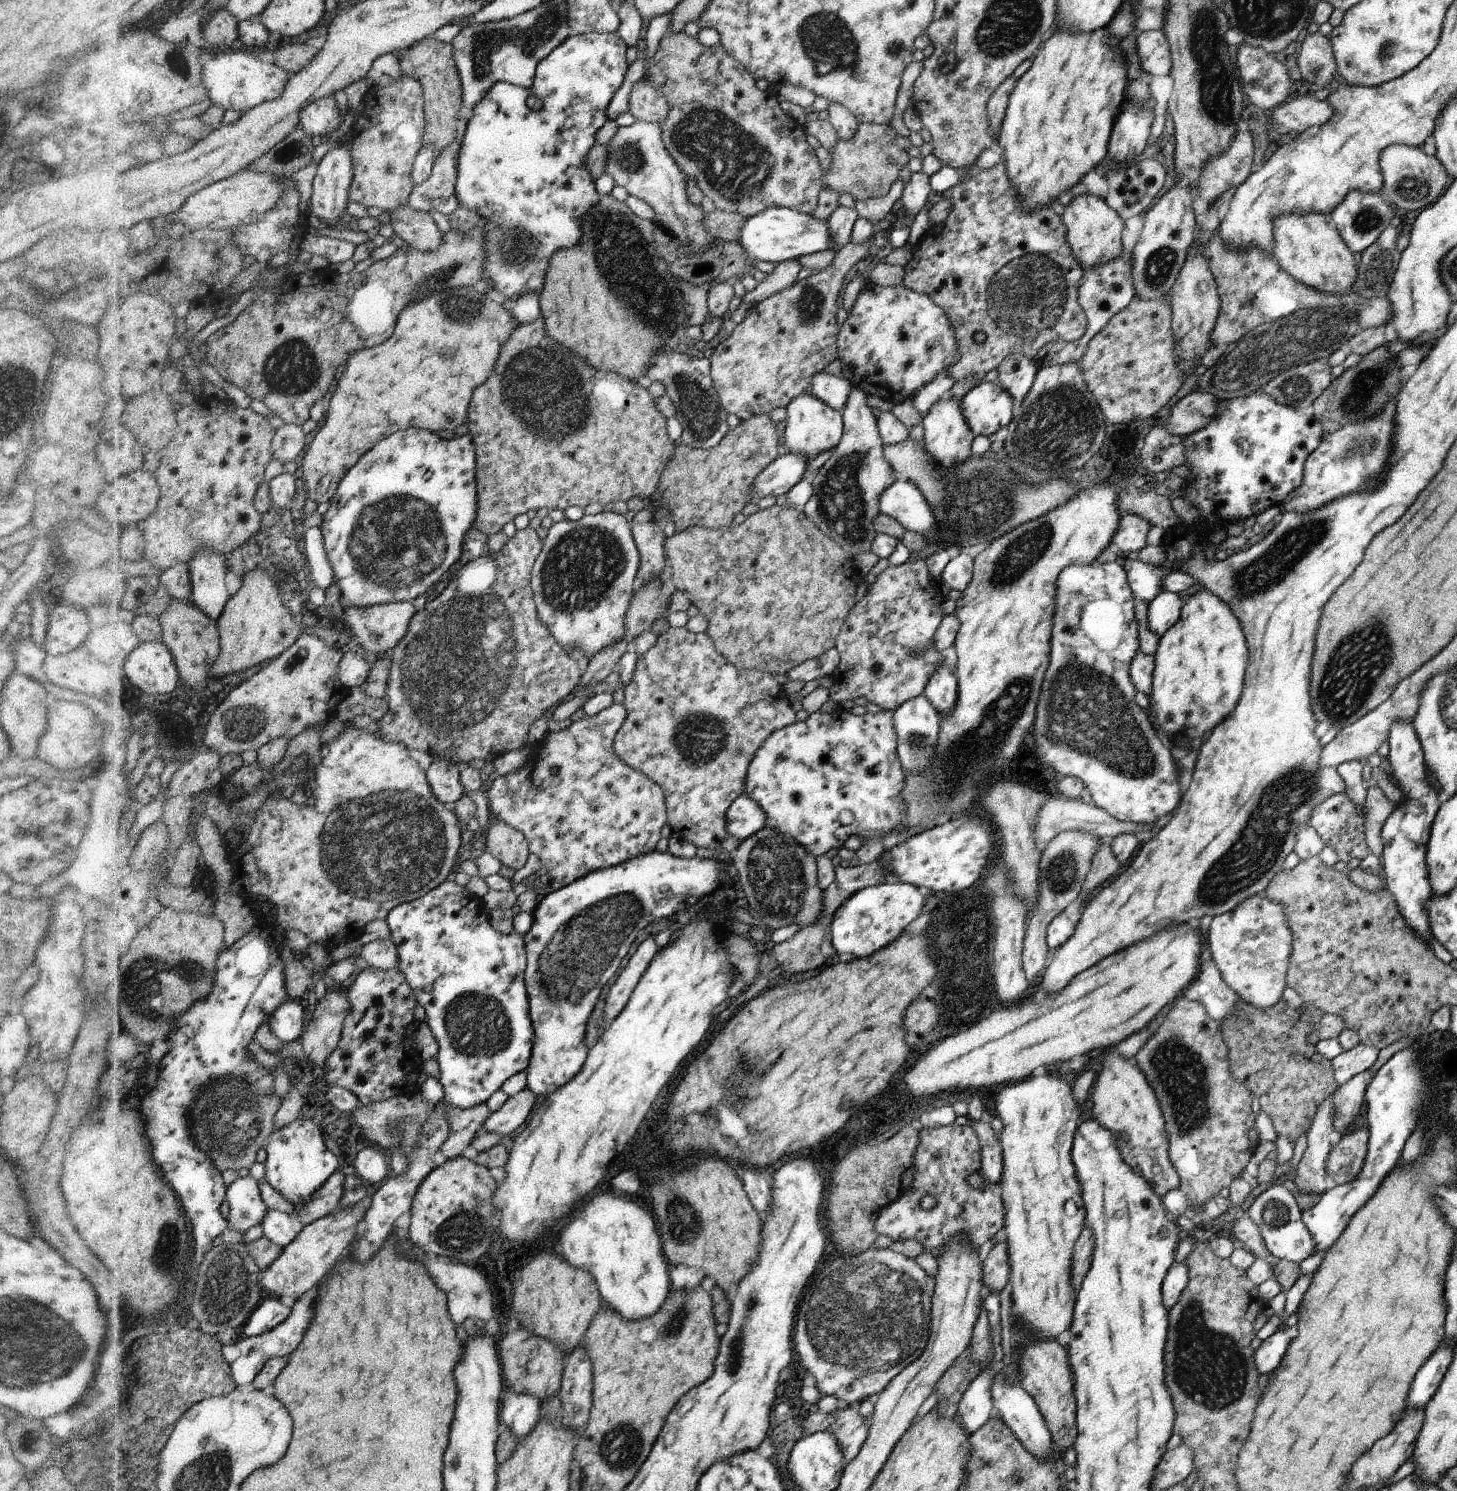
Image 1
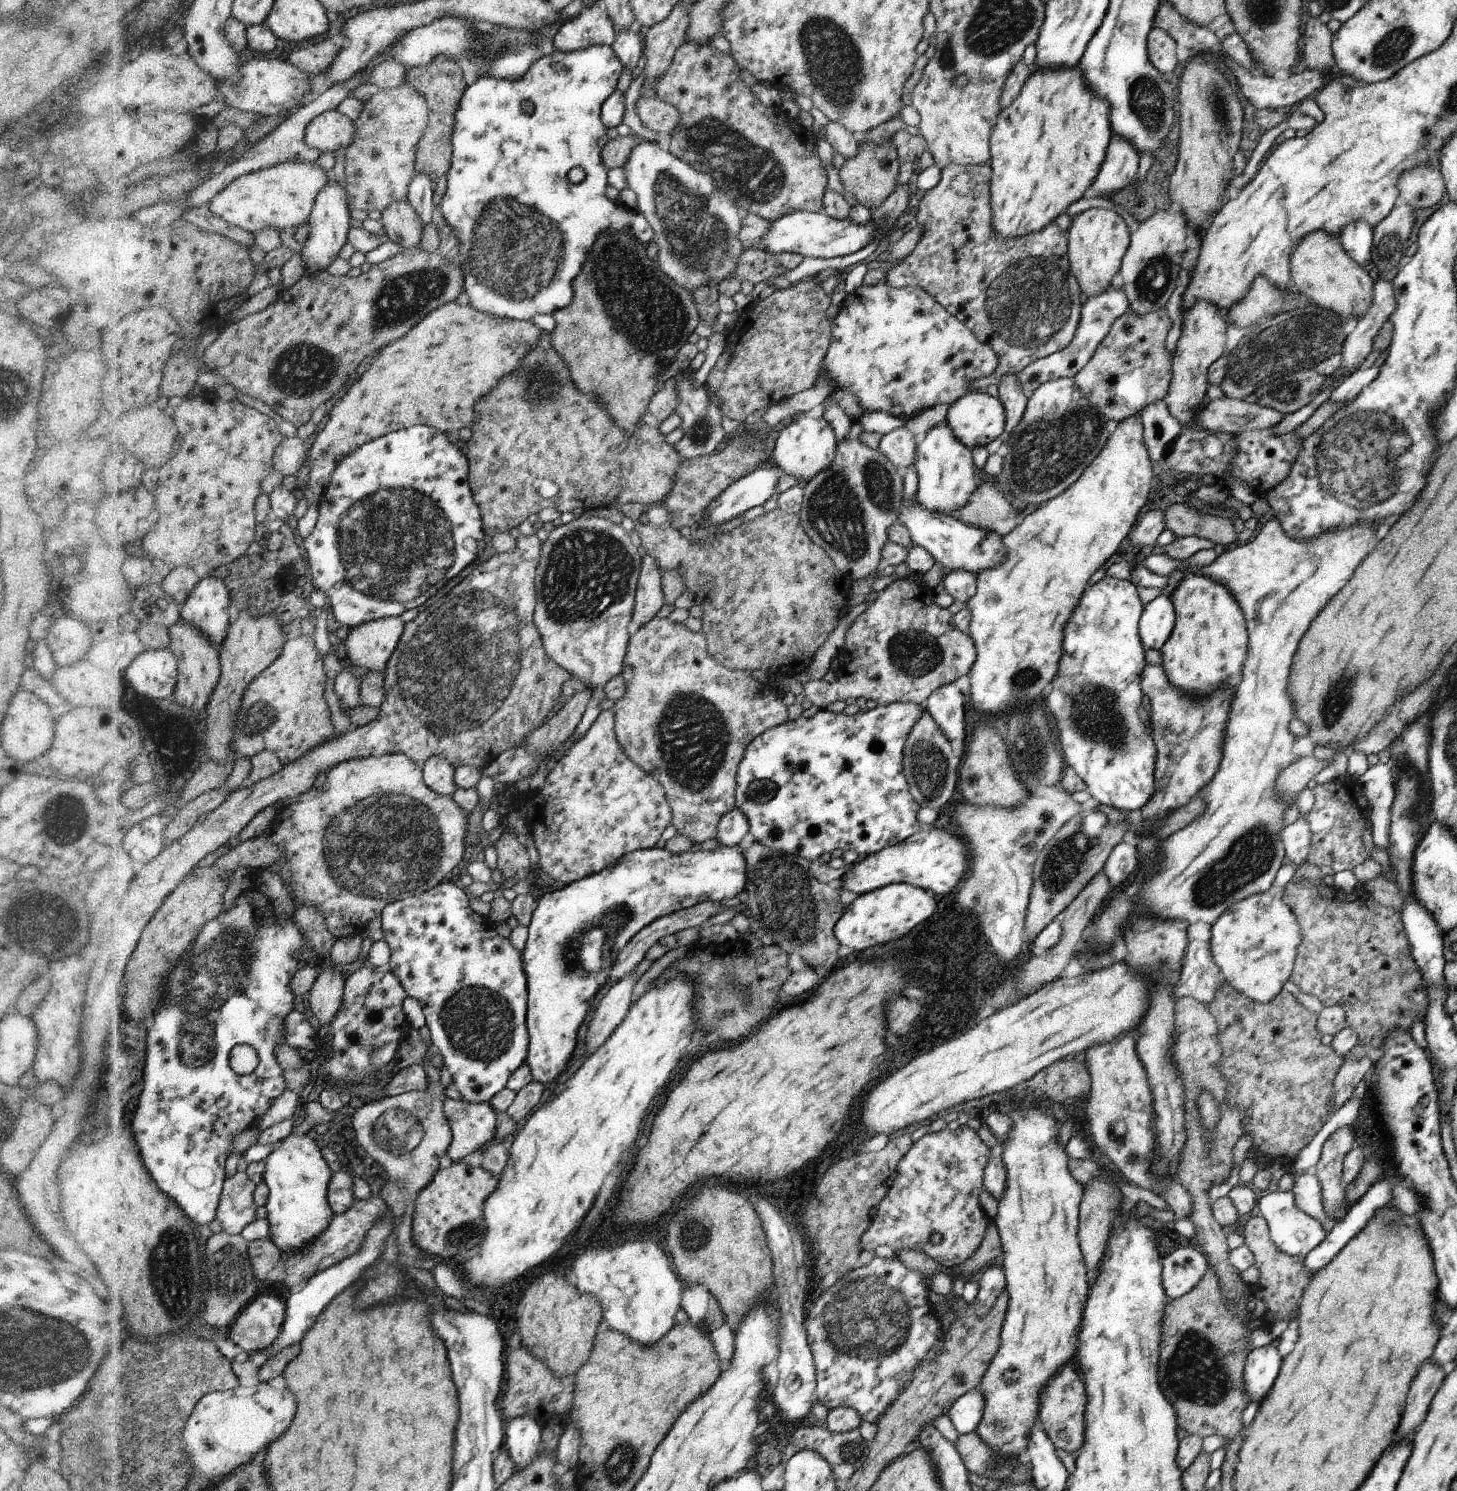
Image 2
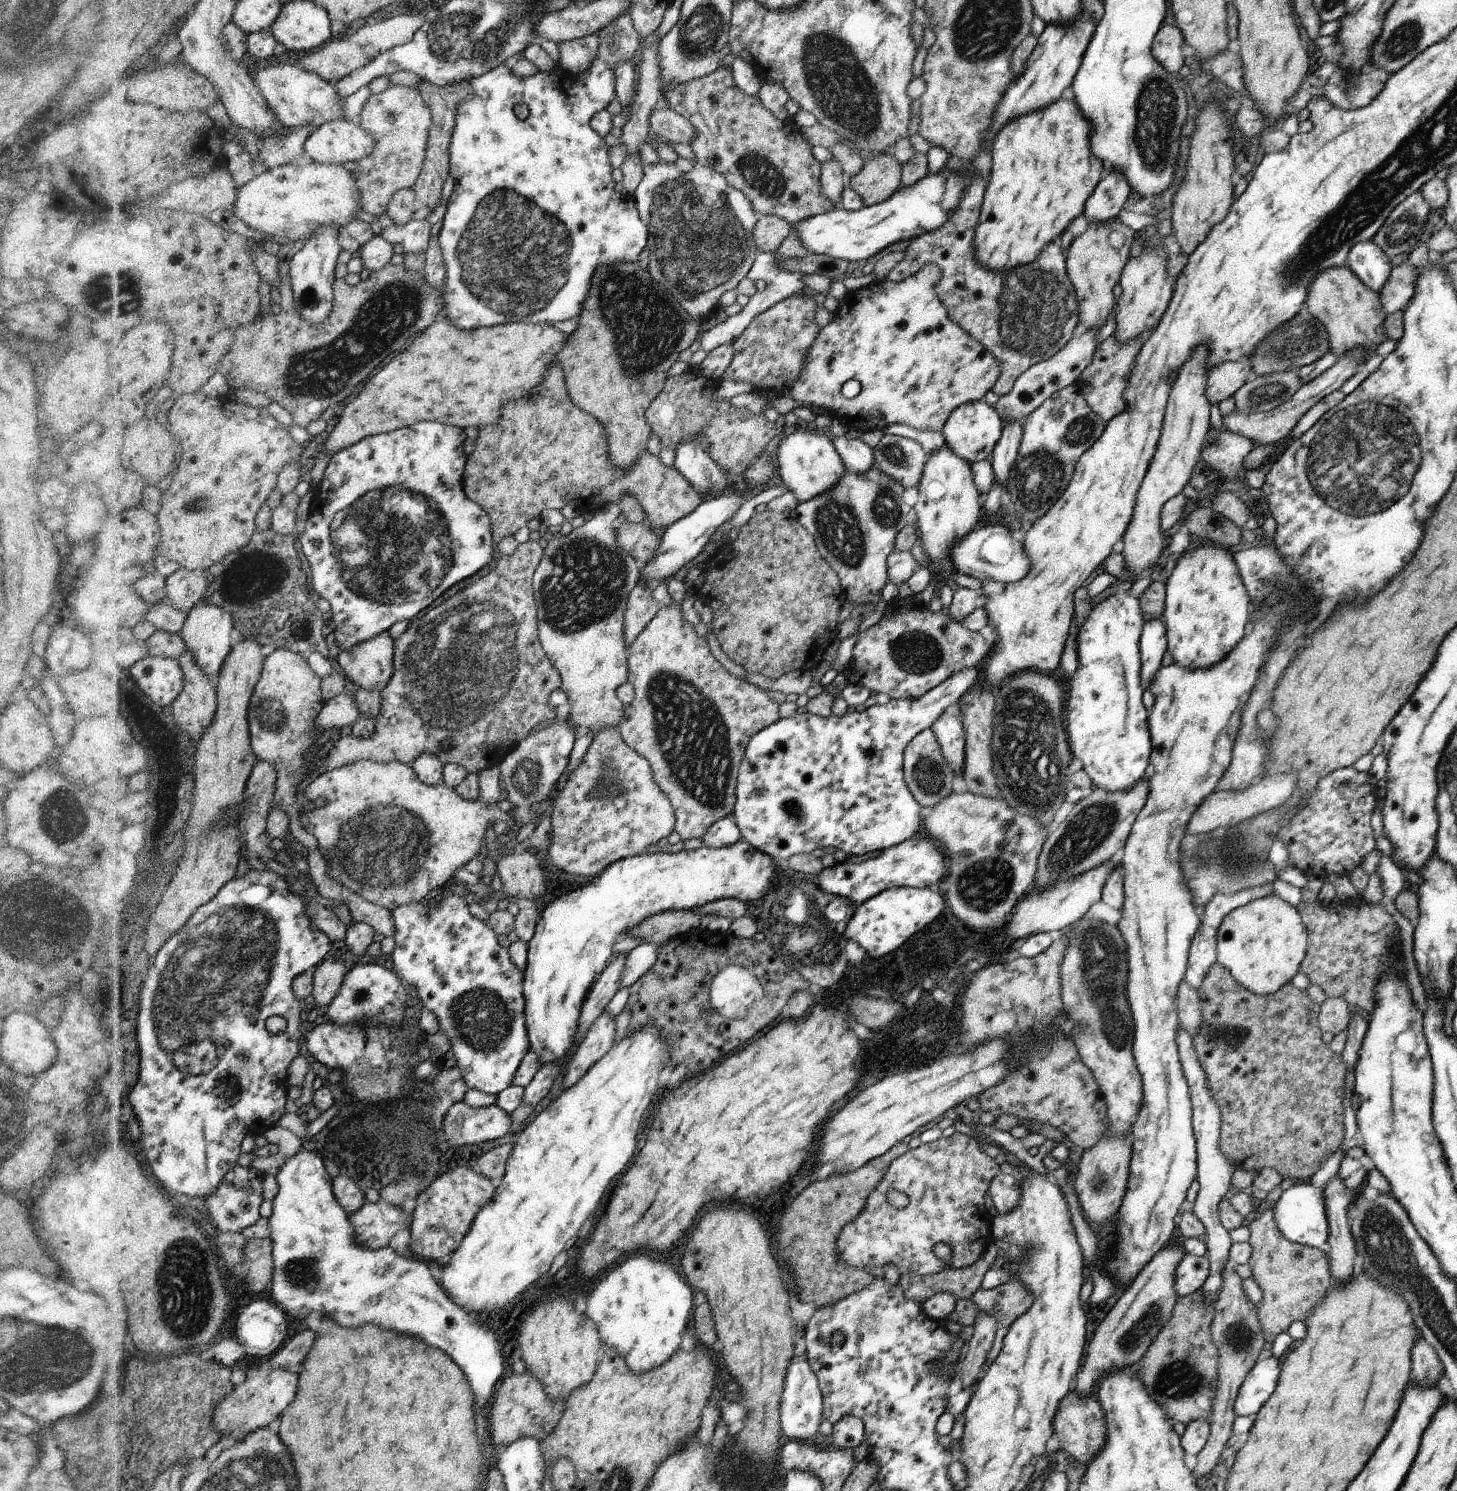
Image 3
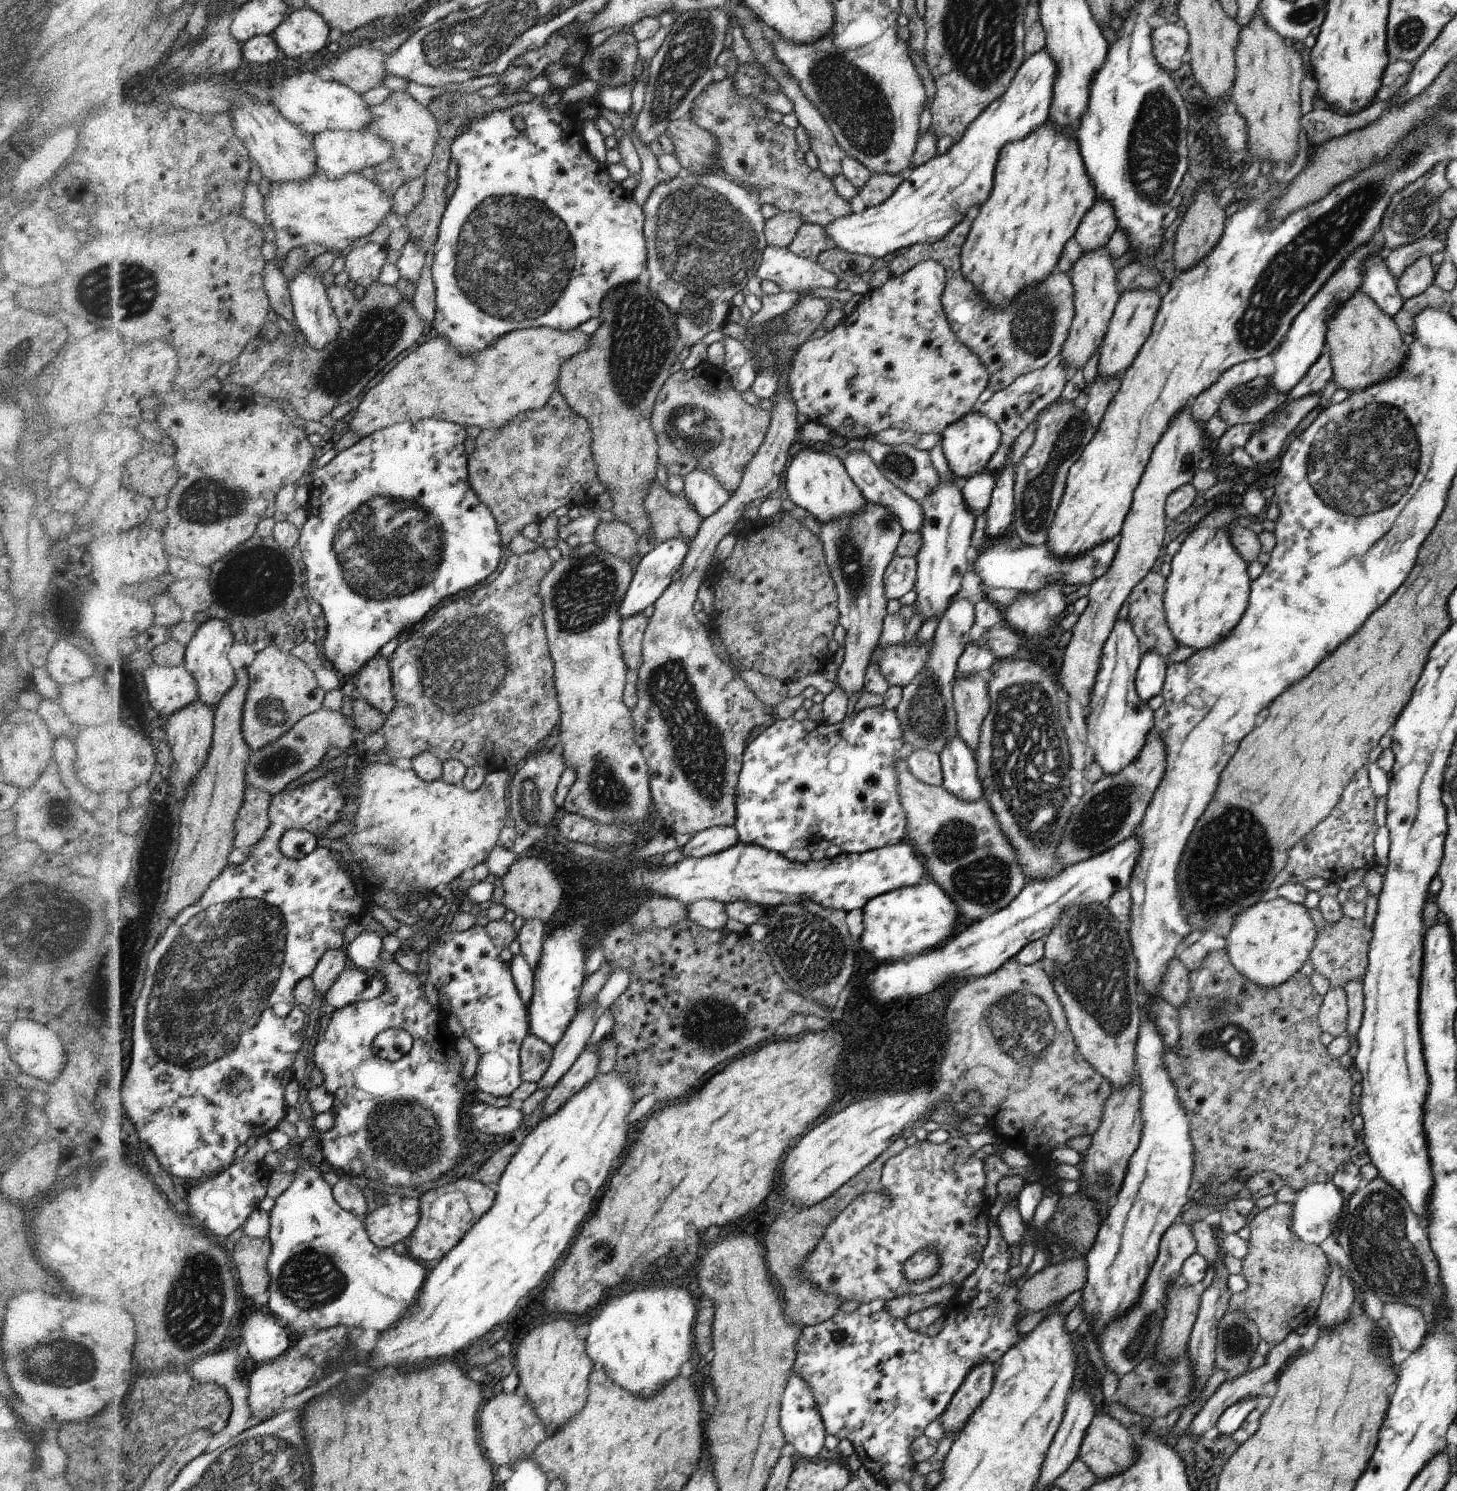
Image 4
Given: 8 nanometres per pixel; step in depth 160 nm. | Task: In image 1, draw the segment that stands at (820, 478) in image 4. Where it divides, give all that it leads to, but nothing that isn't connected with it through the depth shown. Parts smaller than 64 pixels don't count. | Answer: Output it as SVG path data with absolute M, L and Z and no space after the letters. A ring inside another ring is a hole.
M802 393L787 404L788 417L784 428L785 445L788 453L801 454L810 459L826 450L834 450L844 434L844 414L828 406L813 394Z

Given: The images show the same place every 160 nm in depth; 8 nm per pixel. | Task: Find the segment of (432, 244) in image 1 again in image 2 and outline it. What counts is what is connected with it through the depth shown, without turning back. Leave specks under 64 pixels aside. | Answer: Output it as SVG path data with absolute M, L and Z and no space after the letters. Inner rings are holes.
M407 201L390 204L382 213L384 229L390 241L402 248L419 247L424 225Z

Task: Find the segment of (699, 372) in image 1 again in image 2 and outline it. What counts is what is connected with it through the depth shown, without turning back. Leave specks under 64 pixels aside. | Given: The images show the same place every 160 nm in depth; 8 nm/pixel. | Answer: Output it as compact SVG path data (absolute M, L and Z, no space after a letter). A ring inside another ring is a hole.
M683 370L681 373L678 372L674 377L677 380L674 384L679 397L679 406L674 413L679 415L682 419L680 427L682 428L684 435L682 440L673 448L682 460L708 457L723 446L724 442L729 438L721 426L723 417L721 411L717 406L711 403L707 396L707 392L710 390L706 388L706 385L697 389L693 385L693 374L694 373L691 371L688 372L688 370Z

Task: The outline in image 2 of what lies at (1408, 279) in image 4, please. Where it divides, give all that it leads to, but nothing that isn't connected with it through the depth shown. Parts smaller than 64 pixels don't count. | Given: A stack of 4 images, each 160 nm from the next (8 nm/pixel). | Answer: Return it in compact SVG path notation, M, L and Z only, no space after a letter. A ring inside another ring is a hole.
M1377 280L1373 287L1373 304L1370 311L1358 319L1356 330L1348 334L1341 347L1342 363L1331 377L1325 380L1322 389L1327 389L1335 380L1350 377L1359 370L1366 358L1373 352L1374 340L1395 312L1396 306L1392 282ZM1227 397L1222 400L1209 401L1199 416L1196 417L1196 424L1200 424L1207 432L1221 431L1222 433L1242 433L1243 431L1256 431L1259 429L1270 429L1276 427L1286 416L1275 409L1262 407L1251 402L1251 400L1235 400Z

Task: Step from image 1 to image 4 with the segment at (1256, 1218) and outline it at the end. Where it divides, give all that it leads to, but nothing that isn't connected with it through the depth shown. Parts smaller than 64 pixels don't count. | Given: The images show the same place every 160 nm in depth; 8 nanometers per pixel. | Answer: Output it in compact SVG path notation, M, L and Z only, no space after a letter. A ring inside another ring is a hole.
M1332 1181L1311 1183L1298 1191L1293 1204L1293 1233L1308 1244L1320 1245L1334 1232L1335 1219L1342 1211L1343 1197Z

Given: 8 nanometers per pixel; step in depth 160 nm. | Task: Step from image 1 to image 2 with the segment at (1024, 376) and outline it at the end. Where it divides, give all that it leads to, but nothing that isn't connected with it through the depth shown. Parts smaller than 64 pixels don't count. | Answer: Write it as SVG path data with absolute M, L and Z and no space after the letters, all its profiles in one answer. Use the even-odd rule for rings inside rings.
M1017 374L1003 377L1003 382L998 388L999 400L1004 404L1005 412L1008 414L1003 437L1006 441L1008 436L1012 435L1012 432L1018 427L1018 424L1022 422L1028 400L1023 396L1021 387L1017 382Z

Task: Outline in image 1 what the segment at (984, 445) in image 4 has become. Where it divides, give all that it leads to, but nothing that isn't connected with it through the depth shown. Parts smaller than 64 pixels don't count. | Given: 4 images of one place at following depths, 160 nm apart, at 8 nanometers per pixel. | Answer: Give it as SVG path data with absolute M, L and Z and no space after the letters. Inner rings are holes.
M999 380L980 382L972 387L960 401L965 419L975 437L985 437L998 432L1012 422L1017 406L1012 396Z

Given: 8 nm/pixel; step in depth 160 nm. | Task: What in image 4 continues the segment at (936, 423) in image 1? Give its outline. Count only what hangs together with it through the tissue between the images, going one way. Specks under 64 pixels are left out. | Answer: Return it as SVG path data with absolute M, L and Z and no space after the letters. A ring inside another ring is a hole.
M952 474L952 480L940 480L934 492L920 502L924 520L920 528L922 548L918 550L917 578L915 582L916 602L913 609L923 621L934 616L944 615L952 601L961 590L962 579L968 572L968 561L972 558L968 554L971 548L971 539L975 530L976 516L966 504L963 493L963 481Z

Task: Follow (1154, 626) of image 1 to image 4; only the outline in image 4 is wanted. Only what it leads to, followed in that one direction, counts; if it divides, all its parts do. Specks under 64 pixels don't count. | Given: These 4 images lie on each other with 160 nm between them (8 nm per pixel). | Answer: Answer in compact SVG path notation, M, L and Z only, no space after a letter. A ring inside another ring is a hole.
M1148 652L1141 659L1140 670L1137 672L1137 694L1146 703L1150 698L1162 693L1167 670L1166 662L1160 654Z

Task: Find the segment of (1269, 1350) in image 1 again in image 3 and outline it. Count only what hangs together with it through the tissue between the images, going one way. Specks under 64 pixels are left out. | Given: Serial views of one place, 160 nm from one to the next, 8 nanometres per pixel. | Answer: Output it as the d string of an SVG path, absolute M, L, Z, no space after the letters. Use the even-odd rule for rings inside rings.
M1274 1356L1260 1358L1246 1378L1233 1405L1235 1417L1257 1414L1275 1392L1279 1371L1278 1359Z

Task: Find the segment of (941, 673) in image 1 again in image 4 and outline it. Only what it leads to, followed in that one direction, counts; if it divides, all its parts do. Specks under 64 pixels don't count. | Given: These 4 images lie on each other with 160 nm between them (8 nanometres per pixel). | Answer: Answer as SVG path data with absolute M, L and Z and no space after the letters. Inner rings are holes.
M957 735L942 748L939 755L941 761L942 787L962 800L983 799L981 780L976 776L976 762L972 750Z

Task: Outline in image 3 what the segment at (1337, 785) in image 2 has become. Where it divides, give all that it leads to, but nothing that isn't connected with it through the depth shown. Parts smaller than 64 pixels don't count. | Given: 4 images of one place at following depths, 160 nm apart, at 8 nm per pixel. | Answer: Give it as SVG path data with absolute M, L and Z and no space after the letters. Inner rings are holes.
M1352 767L1342 768L1330 772L1324 776L1318 784L1316 790L1311 795L1308 804L1301 809L1294 818L1290 818L1285 826L1276 835L1276 838L1286 844L1288 856L1290 856L1290 866L1299 868L1306 876L1324 877L1329 874L1339 874L1349 876L1365 858L1368 852L1376 849L1375 833L1372 829L1372 816L1375 810L1376 791L1378 787L1373 785L1372 778L1366 772L1358 772Z

